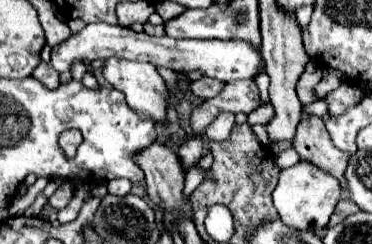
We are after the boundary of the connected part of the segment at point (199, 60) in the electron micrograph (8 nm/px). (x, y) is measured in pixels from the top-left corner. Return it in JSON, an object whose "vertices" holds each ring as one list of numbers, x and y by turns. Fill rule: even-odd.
{"vertices":[[91,23,81,33,71,35,61,45,55,45,51,51,51,65,63,73,71,69,75,59,109,59,121,57,131,61,145,61,155,67,169,67,173,71,203,71,207,77,219,79,223,83,235,79,253,79,263,69,263,55,259,49,247,41,221,41,221,39,171,39,171,37,151,37,147,33,135,33,127,27]]}

